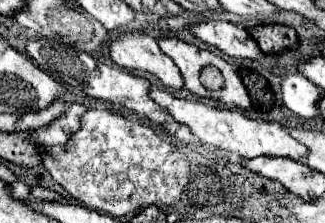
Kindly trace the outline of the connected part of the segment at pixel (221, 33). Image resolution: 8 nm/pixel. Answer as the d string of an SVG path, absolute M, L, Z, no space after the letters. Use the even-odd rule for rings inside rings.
M198 21L188 25L190 33L196 35L206 45L220 49L230 57L250 57L258 59L260 51L256 41L246 33L246 29L230 23L230 21Z

